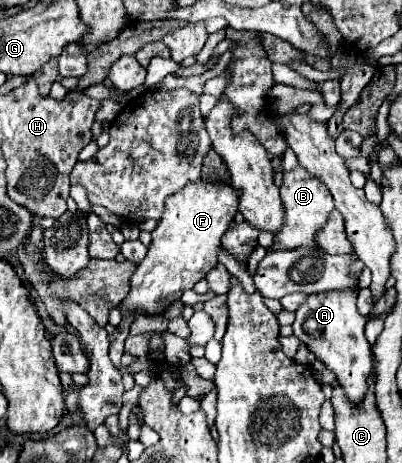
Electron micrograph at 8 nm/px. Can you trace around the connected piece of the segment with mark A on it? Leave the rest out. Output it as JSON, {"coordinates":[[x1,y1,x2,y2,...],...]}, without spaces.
{"coordinates":[[353,288,353,292,319,292,309,294,309,300,301,304,295,312,293,330,295,336,309,346,309,350,325,362,329,370,335,372,337,382,343,386,345,394,353,404,359,404,367,392,367,378,371,372,371,346,363,334,367,318,363,318,357,312,357,292,359,288]]}

